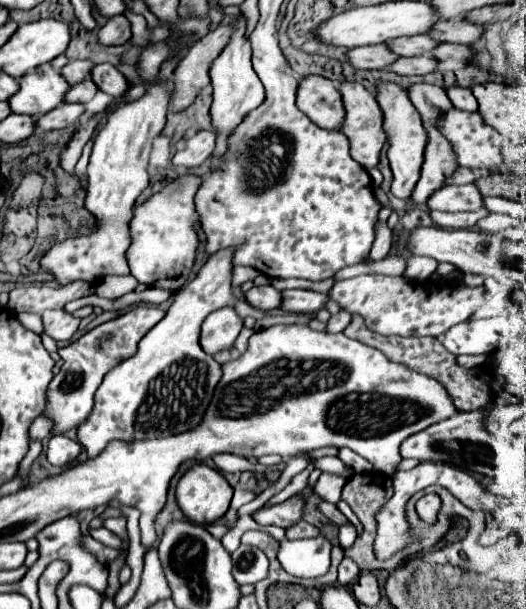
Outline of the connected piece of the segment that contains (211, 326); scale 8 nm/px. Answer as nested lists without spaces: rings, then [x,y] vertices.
[[[223,307],[213,311],[201,329],[201,347],[213,355],[221,349],[229,349],[243,329],[243,319],[233,307]]]

